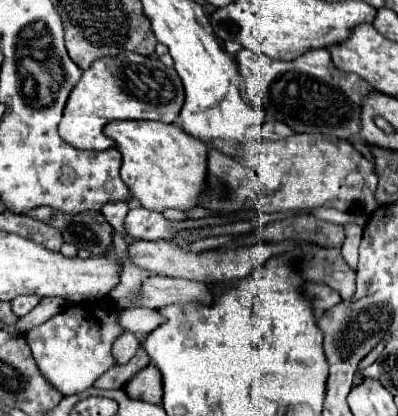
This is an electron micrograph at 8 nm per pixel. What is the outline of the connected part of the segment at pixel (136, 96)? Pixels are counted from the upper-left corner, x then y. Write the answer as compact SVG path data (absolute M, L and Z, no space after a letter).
M124 52L118 58L100 58L84 70L72 90L60 122L60 136L74 148L108 150L114 140L104 134L104 126L114 120L162 120L172 124L184 104L184 86L174 68L158 64L156 56Z

